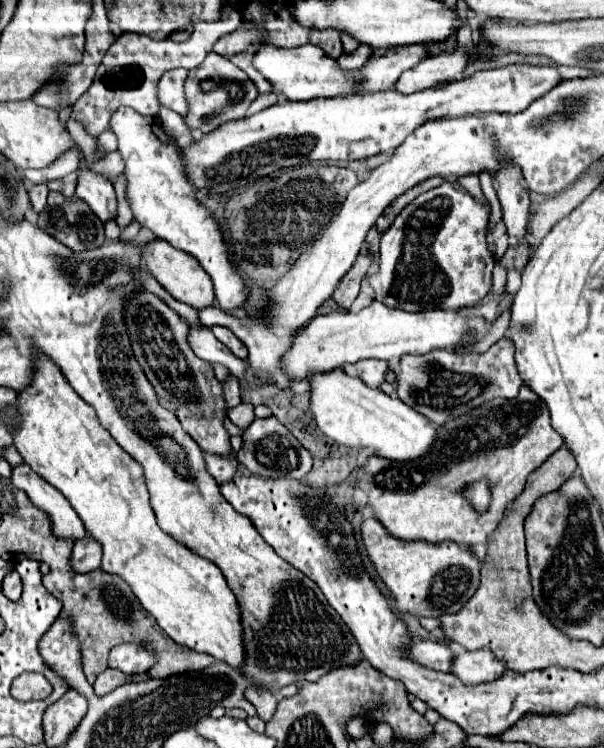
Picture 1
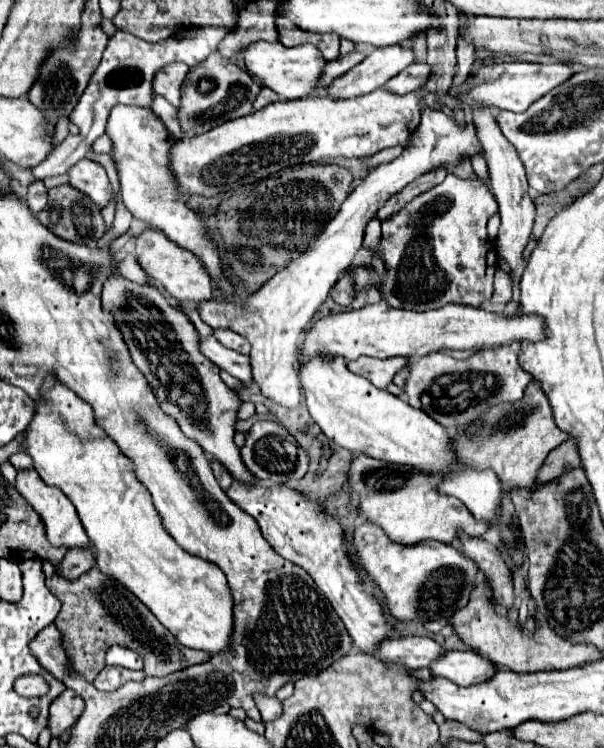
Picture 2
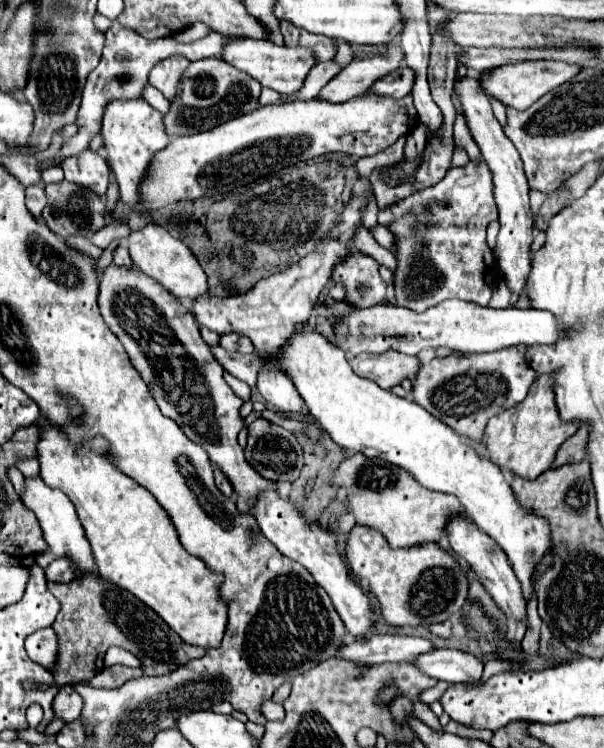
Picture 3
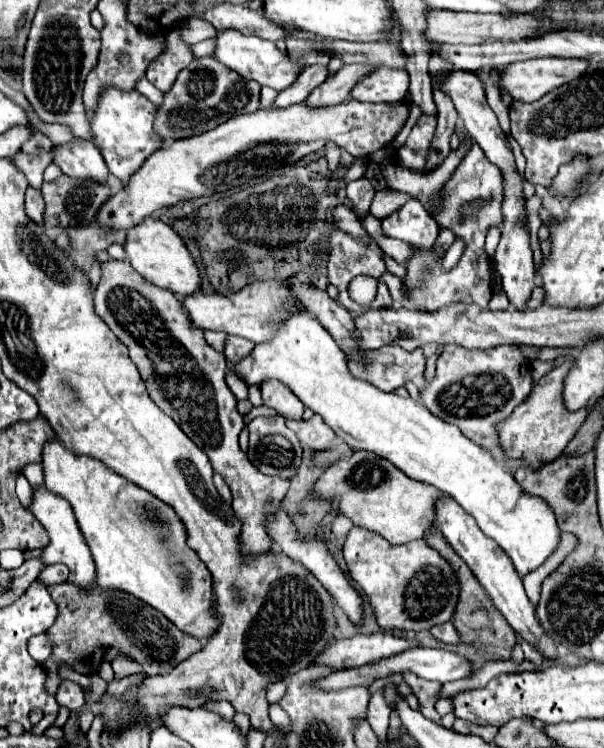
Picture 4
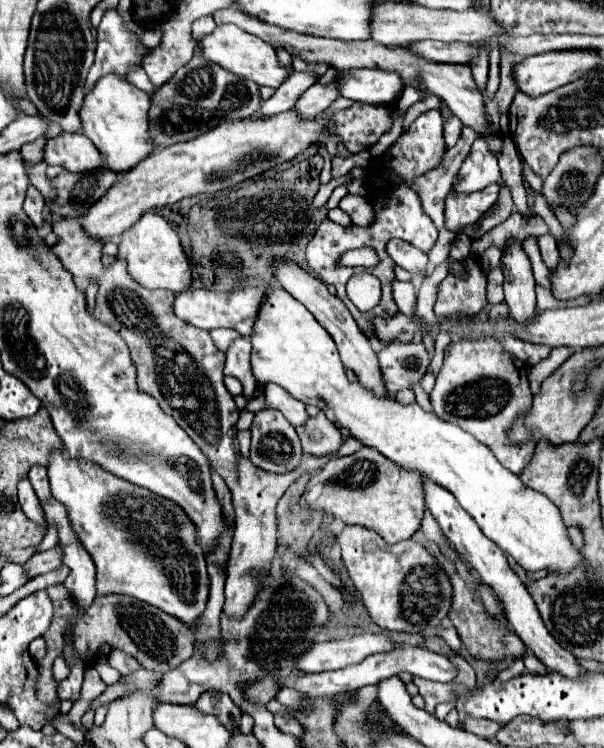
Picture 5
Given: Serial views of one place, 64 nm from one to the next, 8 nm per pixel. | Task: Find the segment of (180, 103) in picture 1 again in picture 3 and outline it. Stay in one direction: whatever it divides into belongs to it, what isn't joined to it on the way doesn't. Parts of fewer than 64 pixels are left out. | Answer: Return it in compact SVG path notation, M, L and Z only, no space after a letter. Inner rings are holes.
M170 56L170 58L158 62L152 68L148 82L152 86L156 86L168 100L172 100L172 96L176 94L176 86L178 86L180 74L184 72L184 68L188 64L190 64L190 60L184 58L184 56Z

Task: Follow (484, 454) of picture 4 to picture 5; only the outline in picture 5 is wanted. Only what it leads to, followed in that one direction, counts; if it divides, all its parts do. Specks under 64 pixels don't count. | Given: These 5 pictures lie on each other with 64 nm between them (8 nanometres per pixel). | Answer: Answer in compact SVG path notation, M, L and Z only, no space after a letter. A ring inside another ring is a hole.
M270 286L258 316L254 324L254 332L250 336L252 342L252 368L254 376L258 378L260 384L264 382L274 382L286 388L294 398L302 400L304 404L316 404L320 410L346 434L344 436L356 436L360 438L366 446L376 448L382 452L386 458L392 462L400 464L406 470L420 472L428 476L430 480L438 482L446 490L450 490L460 506L476 520L484 536L488 536L492 542L496 542L506 554L510 554L522 568L528 572L540 572L548 570L548 574L568 574L580 566L586 564L580 548L576 548L568 536L568 526L564 524L558 508L540 492L524 486L520 476L512 474L508 468L504 468L492 450L464 432L462 428L456 428L454 424L448 424L440 420L432 412L424 412L418 404L412 406L402 406L398 400L378 400L360 384L350 384L346 378L346 368L340 362L336 344L332 336L322 328L322 324L300 304L298 300L292 300L288 292L280 286Z

